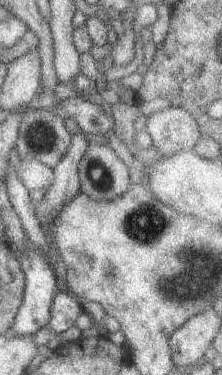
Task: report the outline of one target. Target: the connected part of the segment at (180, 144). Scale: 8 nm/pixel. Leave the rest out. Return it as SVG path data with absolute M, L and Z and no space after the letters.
M173 105L146 116L144 131L152 140L151 147L161 156L177 150L191 150L200 137L200 123L181 107Z

